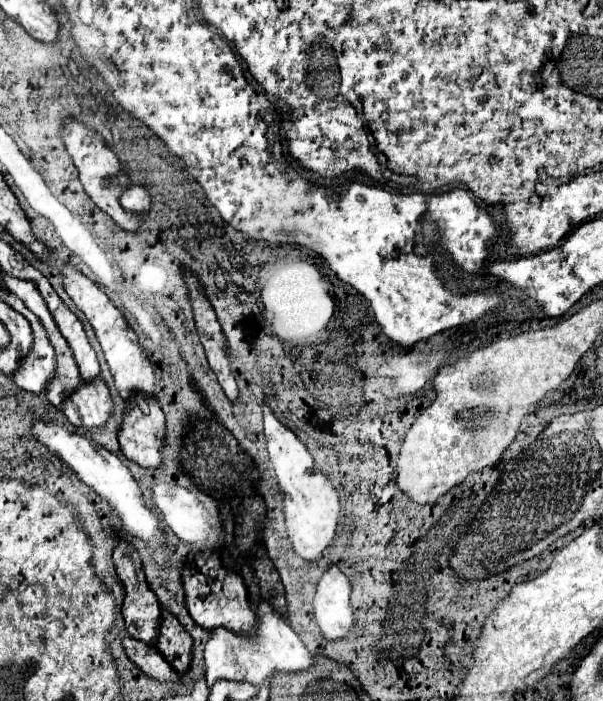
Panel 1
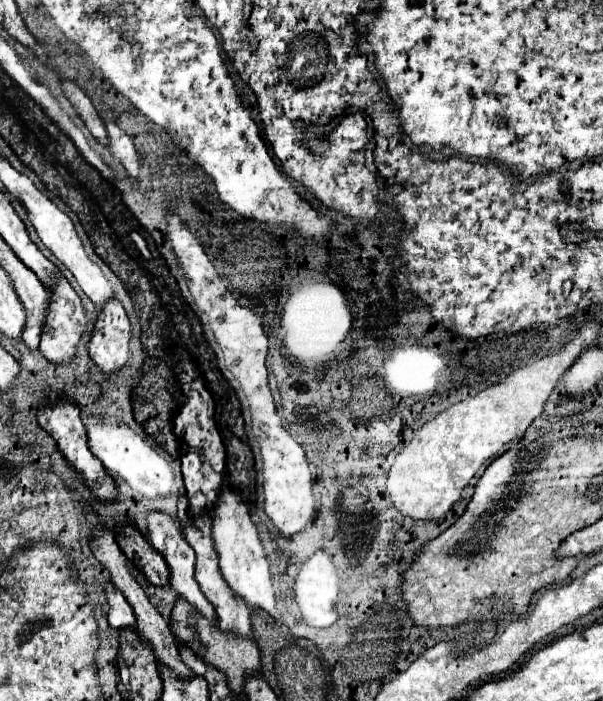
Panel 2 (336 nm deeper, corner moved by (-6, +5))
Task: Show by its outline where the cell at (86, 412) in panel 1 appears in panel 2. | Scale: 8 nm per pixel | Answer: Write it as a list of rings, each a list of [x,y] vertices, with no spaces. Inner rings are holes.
[[[59,276],[59,284],[57,284],[55,292],[51,294],[51,304],[47,310],[47,320],[45,320],[45,328],[43,328],[43,336],[41,336],[41,346],[39,346],[41,354],[55,366],[75,364],[77,344],[85,332],[85,326],[87,326],[87,318],[85,318],[85,310],[83,310],[79,296],[69,286],[69,282],[63,276]]]

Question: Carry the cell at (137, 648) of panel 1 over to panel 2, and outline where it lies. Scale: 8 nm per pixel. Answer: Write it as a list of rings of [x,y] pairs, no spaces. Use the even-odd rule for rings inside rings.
[[[107,584],[107,602],[109,602],[109,624],[113,628],[135,628],[135,614],[133,608],[127,604],[125,596]]]

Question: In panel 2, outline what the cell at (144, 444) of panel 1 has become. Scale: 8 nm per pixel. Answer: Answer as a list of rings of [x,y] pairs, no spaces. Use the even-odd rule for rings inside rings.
[[[109,300],[99,312],[95,332],[89,342],[89,354],[99,370],[113,378],[131,362],[131,322],[117,300]]]

